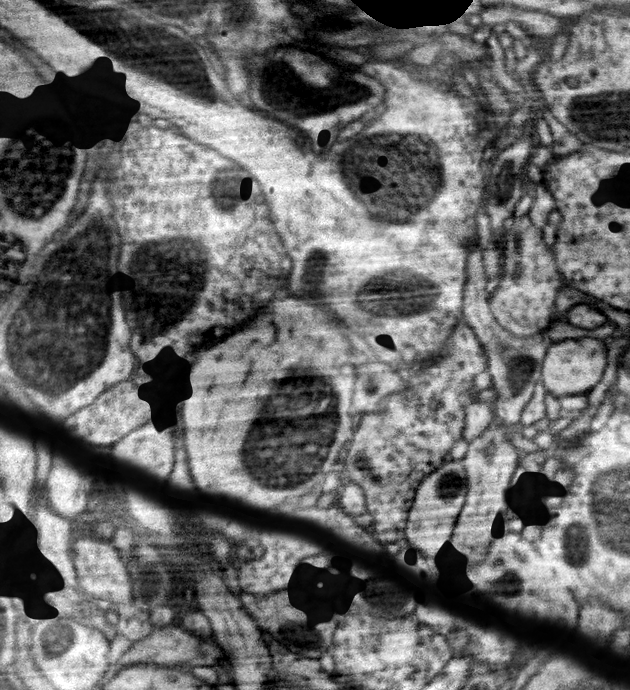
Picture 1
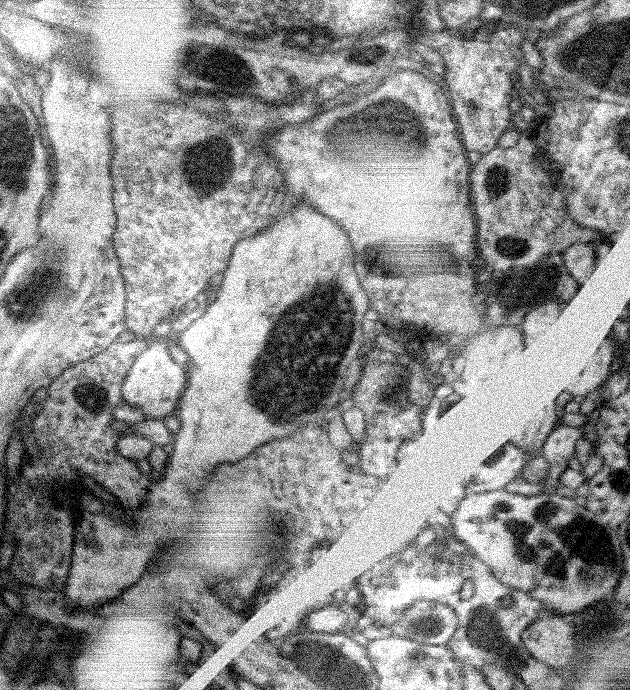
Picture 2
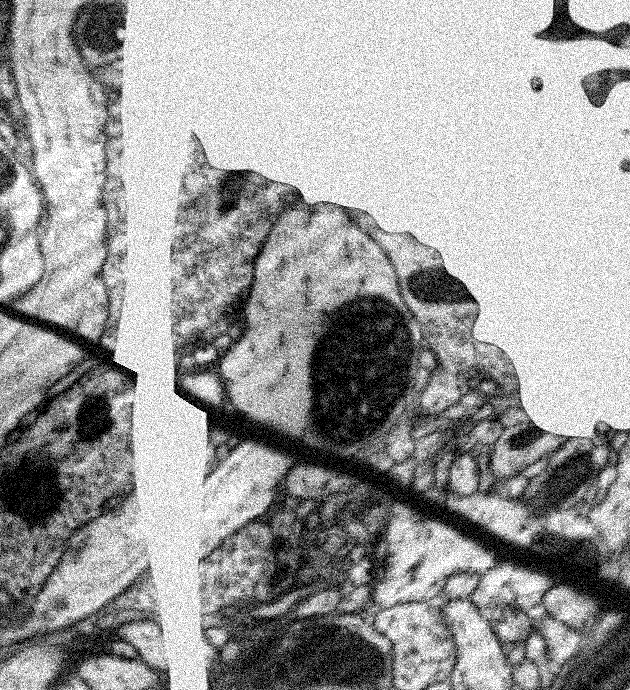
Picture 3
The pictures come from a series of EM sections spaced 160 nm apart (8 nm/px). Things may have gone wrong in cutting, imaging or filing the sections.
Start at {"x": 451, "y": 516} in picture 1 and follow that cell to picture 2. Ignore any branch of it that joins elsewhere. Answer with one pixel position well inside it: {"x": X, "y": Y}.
{"x": 490, "y": 465}

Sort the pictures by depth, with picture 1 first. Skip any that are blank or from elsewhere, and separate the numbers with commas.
1, 2, 3

